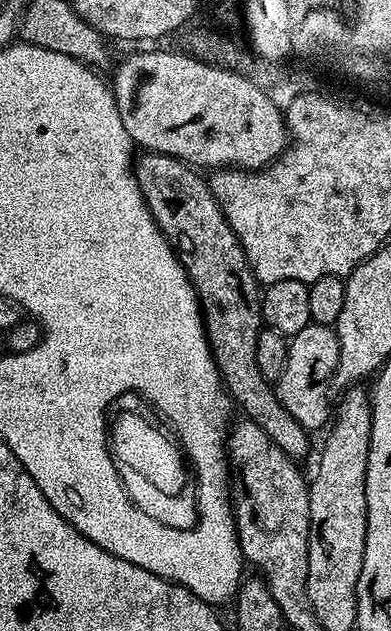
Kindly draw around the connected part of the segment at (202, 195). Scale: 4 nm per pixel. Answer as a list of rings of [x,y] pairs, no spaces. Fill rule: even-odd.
[[[146,151],[144,154],[136,157],[133,172],[137,176],[139,182],[139,190],[143,194],[143,198],[147,202],[147,206],[151,210],[151,218],[155,218],[155,222],[159,226],[159,230],[165,236],[165,240],[173,247],[173,253],[179,258],[179,262],[184,266],[185,273],[188,274],[189,280],[193,283],[193,288],[197,291],[197,300],[201,303],[201,318],[205,321],[205,336],[209,339],[209,349],[213,352],[213,361],[217,364],[217,369],[221,375],[221,383],[225,385],[226,392],[229,393],[232,403],[237,404],[246,412],[244,414],[255,426],[259,426],[260,430],[263,430],[267,437],[271,438],[272,442],[275,442],[276,446],[279,446],[291,456],[293,460],[297,462],[303,461],[305,455],[309,452],[309,436],[311,436],[310,429],[299,426],[299,422],[295,422],[295,418],[291,418],[291,414],[287,414],[287,410],[283,406],[283,402],[277,396],[277,389],[267,378],[263,378],[263,370],[259,370],[259,362],[255,362],[255,342],[259,338],[263,327],[263,321],[261,318],[261,293],[262,289],[257,283],[255,274],[251,270],[251,266],[245,261],[245,251],[243,246],[239,242],[239,238],[235,234],[235,230],[231,230],[231,226],[225,220],[225,215],[221,209],[221,203],[213,197],[213,193],[209,190],[209,183],[206,177],[202,175],[198,169],[188,165],[184,160],[177,160],[174,156],[165,156],[161,152]]]

